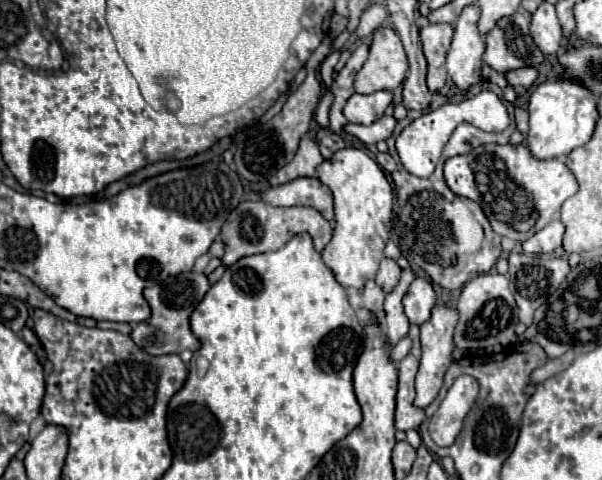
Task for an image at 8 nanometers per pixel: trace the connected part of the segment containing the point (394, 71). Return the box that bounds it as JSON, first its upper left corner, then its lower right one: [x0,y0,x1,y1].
[355,28,407,92]

